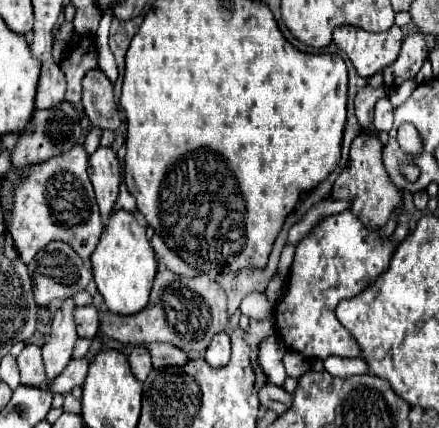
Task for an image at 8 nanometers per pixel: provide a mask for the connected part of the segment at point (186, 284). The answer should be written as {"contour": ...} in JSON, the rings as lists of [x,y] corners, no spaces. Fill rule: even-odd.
{"contour":[[[159,269],[147,307],[137,315],[127,315],[127,317],[109,311],[101,313],[101,331],[109,339],[117,339],[125,345],[137,345],[141,341],[145,343],[159,341],[159,343],[171,343],[189,353],[189,351],[205,351],[213,335],[225,329],[227,321],[229,321],[227,295],[217,281],[209,279],[209,275],[185,279],[169,269]]]}

